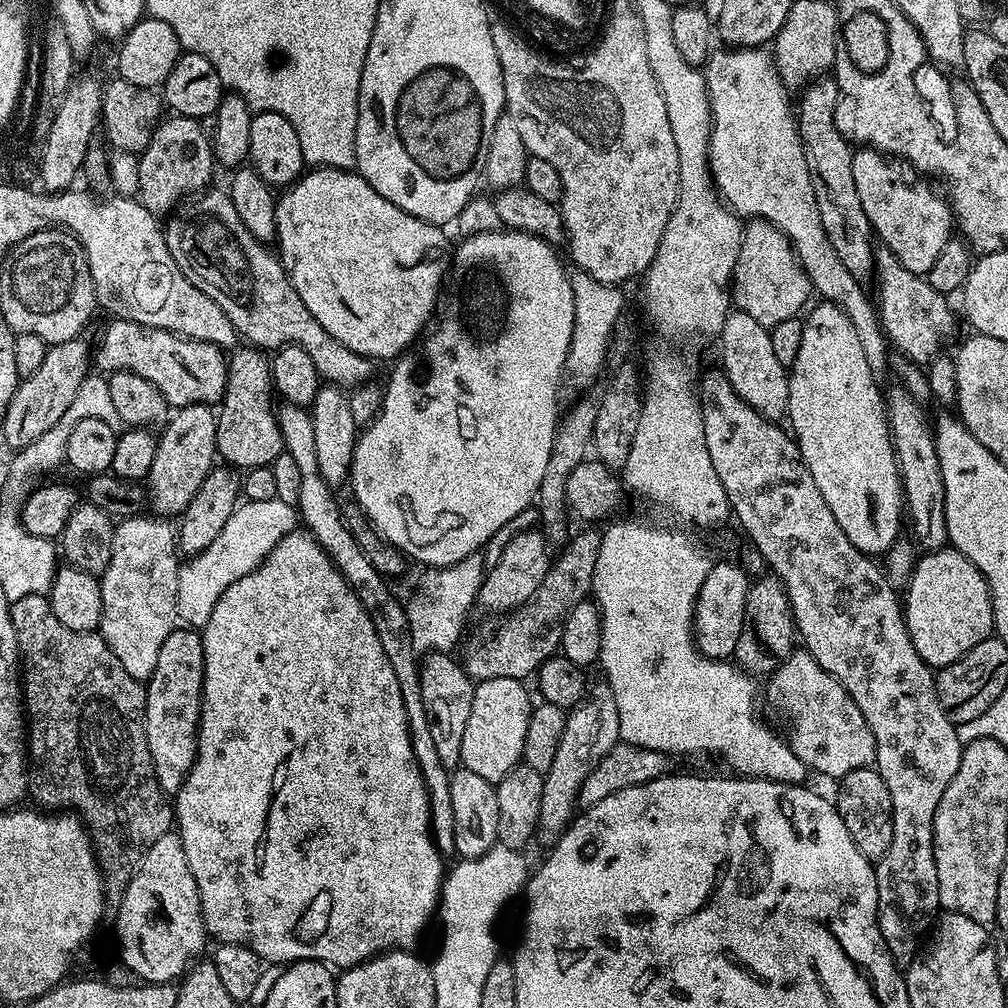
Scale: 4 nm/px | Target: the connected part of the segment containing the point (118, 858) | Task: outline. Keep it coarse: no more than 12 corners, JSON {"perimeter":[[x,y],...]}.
{"perimeter":[[11,601],[27,795],[84,821],[109,905],[174,828],[145,685]]}

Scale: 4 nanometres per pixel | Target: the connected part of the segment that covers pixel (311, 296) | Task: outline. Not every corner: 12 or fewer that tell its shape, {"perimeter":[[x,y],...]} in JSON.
{"perimeter":[[352,170],[276,202],[275,247],[338,342],[392,362],[442,296],[445,229]]}

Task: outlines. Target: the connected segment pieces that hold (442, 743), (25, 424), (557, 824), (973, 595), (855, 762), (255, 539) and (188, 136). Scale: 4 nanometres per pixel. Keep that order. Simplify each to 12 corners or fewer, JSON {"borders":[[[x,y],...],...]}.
{"borders":[[[448,652],[420,660],[442,766],[460,764],[474,680]],[[84,338],[49,347],[2,417],[19,450],[62,418],[90,375]],[[607,682],[566,715],[543,773],[541,833],[559,837],[582,782],[620,740]],[[958,549],[928,550],[904,620],[929,668],[993,635],[992,595]],[[806,650],[771,673],[768,704],[805,769],[876,763],[854,698]],[[244,500],[181,563],[176,614],[197,630],[218,598],[297,531],[281,500]],[[195,116],[161,119],[139,153],[138,199],[168,214],[212,180]]]}

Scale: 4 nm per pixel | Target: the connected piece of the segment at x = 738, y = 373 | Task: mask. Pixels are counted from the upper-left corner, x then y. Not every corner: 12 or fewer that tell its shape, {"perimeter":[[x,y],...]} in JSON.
{"perimeter":[[732,310],[718,333],[722,371],[773,422],[788,410],[789,369],[769,329]]}

